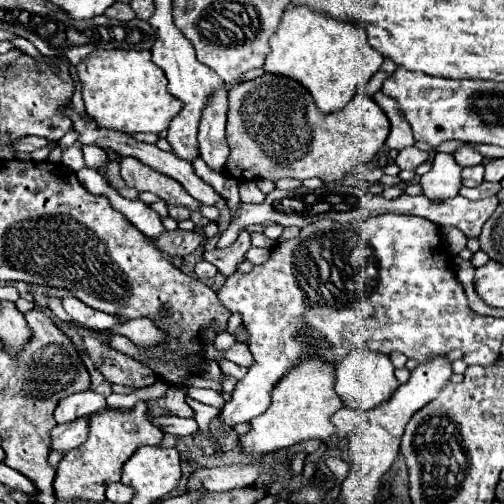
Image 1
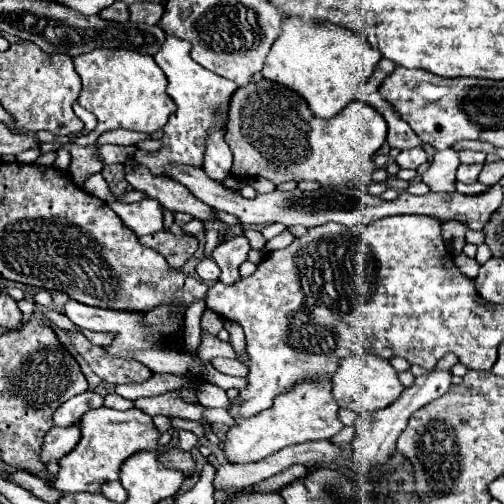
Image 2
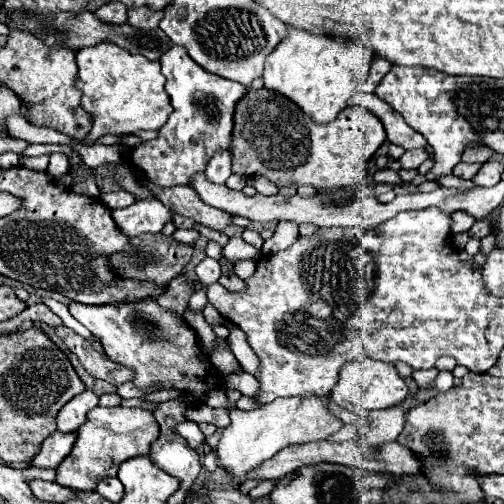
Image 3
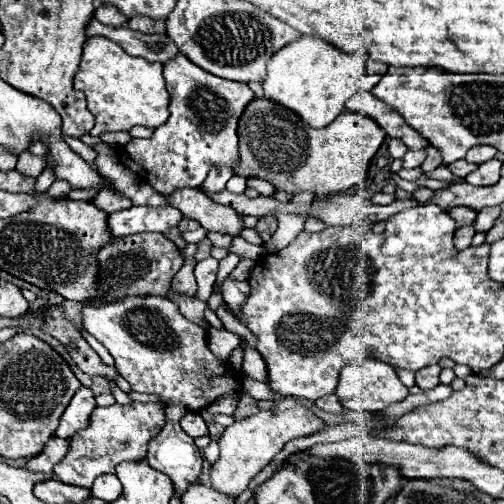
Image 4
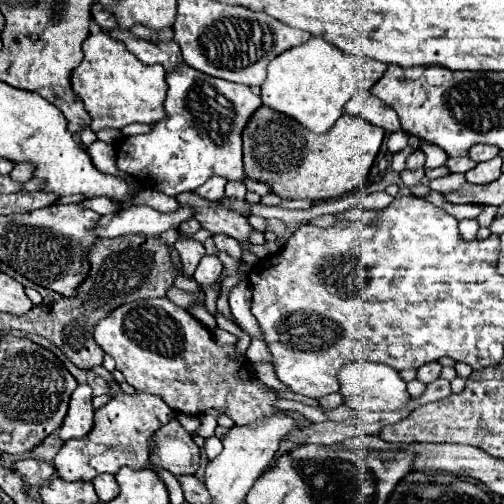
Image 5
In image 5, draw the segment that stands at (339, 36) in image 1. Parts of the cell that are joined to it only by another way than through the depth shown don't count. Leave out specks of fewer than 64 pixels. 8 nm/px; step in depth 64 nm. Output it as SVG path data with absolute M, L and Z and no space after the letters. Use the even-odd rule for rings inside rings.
M312 36L312 40L282 52L268 64L268 78L262 84L262 104L296 118L316 134L324 134L344 114L344 104L356 92L362 90L372 94L372 86L370 90L364 90L370 84L370 80L364 78L364 62L368 60L372 59L340 52L326 40Z

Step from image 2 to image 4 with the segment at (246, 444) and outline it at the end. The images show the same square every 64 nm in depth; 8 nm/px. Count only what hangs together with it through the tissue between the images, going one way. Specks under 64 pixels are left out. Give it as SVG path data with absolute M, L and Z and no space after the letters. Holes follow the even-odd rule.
M296 398L274 400L272 410L260 410L256 414L250 414L244 420L234 420L234 424L228 426L218 440L220 458L212 466L212 472L210 472L212 488L216 488L228 496L242 494L248 488L250 480L266 464L272 462L272 458L284 448L286 442L290 442L294 438L318 434L318 432L326 430L328 426L330 424L326 424L322 418L318 418L310 408L306 408Z

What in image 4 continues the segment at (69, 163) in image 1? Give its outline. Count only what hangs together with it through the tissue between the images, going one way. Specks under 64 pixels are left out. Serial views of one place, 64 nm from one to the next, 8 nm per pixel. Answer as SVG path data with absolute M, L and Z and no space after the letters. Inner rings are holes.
M90 38L84 44L80 68L74 76L74 88L86 94L88 110L96 118L90 136L120 130L128 132L134 126L158 128L170 116L168 112L170 96L164 86L162 64L146 62L144 58L134 58L108 38Z

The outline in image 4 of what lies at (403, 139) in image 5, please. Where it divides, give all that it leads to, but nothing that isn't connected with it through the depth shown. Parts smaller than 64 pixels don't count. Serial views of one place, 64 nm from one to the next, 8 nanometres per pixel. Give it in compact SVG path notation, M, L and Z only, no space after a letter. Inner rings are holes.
M392 138L388 143L388 153L392 159L401 159L408 151L405 144L397 138Z

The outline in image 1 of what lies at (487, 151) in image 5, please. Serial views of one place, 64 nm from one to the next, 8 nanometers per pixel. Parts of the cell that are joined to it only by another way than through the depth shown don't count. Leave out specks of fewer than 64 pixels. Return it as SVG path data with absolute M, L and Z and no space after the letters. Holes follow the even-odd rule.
M458 146L458 148L452 152L452 156L454 156L454 160L456 160L462 168L482 164L482 160L484 160L484 156L482 156L478 150L470 148L470 146Z

